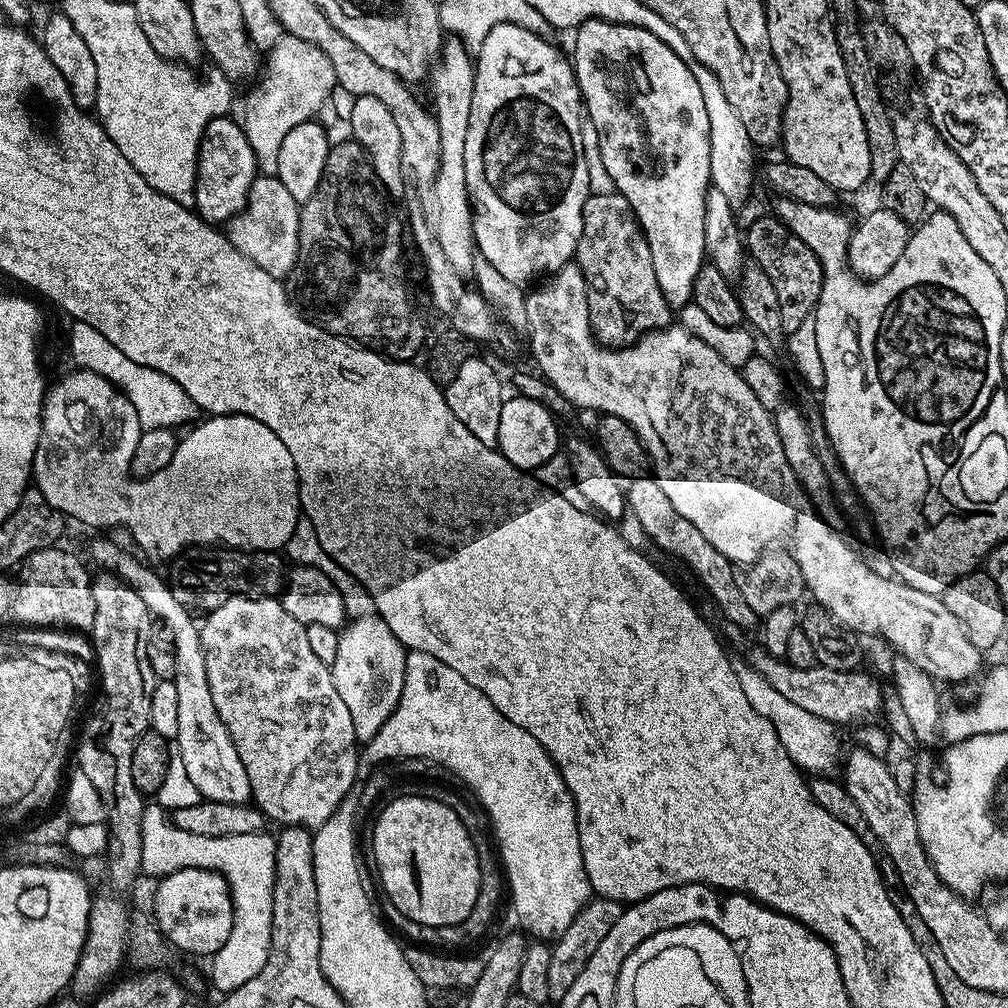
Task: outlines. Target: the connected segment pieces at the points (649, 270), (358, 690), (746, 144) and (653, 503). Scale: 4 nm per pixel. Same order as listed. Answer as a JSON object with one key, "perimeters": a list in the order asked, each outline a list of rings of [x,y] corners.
{"perimeters":[[[[614,191],[610,194],[598,194],[597,196],[589,195],[588,201],[585,202],[584,209],[582,210],[582,238],[576,247],[574,262],[582,270],[584,281],[586,282],[586,290],[588,291],[588,313],[590,314],[592,332],[605,348],[624,348],[628,344],[636,343],[645,332],[658,328],[667,328],[673,323],[673,309],[666,302],[666,298],[658,286],[658,278],[654,278],[654,262],[650,258],[650,246],[646,242],[644,231],[640,229],[640,223],[636,220],[636,215],[630,206],[630,202],[626,202],[626,198],[622,198],[620,192]]],[[[375,614],[349,619],[339,633],[338,658],[334,658],[330,666],[334,690],[338,690],[342,702],[346,702],[346,710],[350,710],[357,741],[367,742],[382,730],[382,722],[386,722],[398,706],[408,652],[394,630],[390,630],[384,619]]],[[[689,48],[686,52],[680,52],[678,58],[682,58],[682,62],[686,62],[686,66],[690,70],[690,74],[694,74],[694,78],[698,81],[698,87],[702,90],[702,102],[706,102],[706,118],[710,118],[710,181],[711,187],[717,190],[726,198],[726,202],[730,202],[734,206],[744,204],[752,196],[752,179],[758,176],[758,168],[756,172],[756,155],[757,149],[754,147],[750,134],[746,134],[746,126],[742,126],[738,114],[734,114],[730,102],[726,102],[726,94],[722,94],[722,86],[718,86],[718,78],[714,78],[714,74],[706,66],[702,66],[702,62],[698,62],[698,58],[694,58],[694,50]]],[[[648,474],[631,477],[626,484],[626,504],[629,509],[638,514],[642,529],[663,553],[680,555],[692,567],[693,574],[700,576],[705,590],[712,595],[730,623],[737,624],[740,628],[748,628],[754,623],[750,605],[746,603],[746,598],[742,598],[740,582],[732,561],[718,554],[718,550],[714,550],[714,546],[706,542],[705,536],[698,534],[697,527],[688,522],[682,514],[678,514],[678,510],[674,510],[673,503],[670,502],[670,498],[666,498],[666,494],[662,492],[655,478]]]]}

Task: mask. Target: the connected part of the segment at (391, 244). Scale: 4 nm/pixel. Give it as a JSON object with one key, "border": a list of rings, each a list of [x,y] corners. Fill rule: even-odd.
{"border":[[[345,138],[331,145],[328,149],[328,157],[326,158],[326,166],[322,170],[322,178],[318,182],[318,190],[314,190],[314,194],[310,194],[308,200],[303,201],[300,205],[300,249],[298,250],[298,258],[294,262],[292,272],[286,277],[286,291],[294,301],[297,309],[304,314],[313,314],[315,323],[321,328],[325,328],[327,332],[332,332],[335,336],[343,336],[363,347],[372,349],[373,352],[379,352],[380,355],[389,357],[393,360],[403,360],[405,362],[413,359],[412,355],[423,349],[424,344],[424,324],[416,317],[416,304],[412,301],[412,292],[408,289],[408,268],[404,265],[404,232],[406,236],[406,224],[396,213],[396,208],[392,205],[393,197],[388,189],[382,186],[382,182],[378,178],[378,174],[374,174],[374,166],[368,160],[366,150],[362,150],[362,146],[357,140]]]}

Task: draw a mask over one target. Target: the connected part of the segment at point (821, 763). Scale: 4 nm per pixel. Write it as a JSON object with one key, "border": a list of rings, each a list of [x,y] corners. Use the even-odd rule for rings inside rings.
{"border":[[[735,661],[733,668],[751,706],[774,726],[778,740],[782,742],[782,746],[786,746],[786,754],[790,754],[792,761],[808,774],[831,773],[833,771],[831,768],[835,764],[837,767],[842,756],[840,740],[836,737],[837,725],[826,718],[818,718],[818,714],[802,710],[802,706],[797,706],[795,702],[789,702],[779,690],[766,681],[766,678],[753,670],[747,661]]]}

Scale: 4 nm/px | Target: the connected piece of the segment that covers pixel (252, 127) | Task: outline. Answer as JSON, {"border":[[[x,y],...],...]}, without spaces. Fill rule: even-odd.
{"border":[[[281,34],[272,48],[267,49],[268,69],[259,77],[260,84],[251,85],[252,93],[244,100],[244,120],[242,127],[250,142],[250,150],[256,155],[256,167],[263,175],[278,174],[278,149],[282,141],[294,126],[302,126],[302,122],[313,119],[316,111],[328,100],[332,91],[337,91],[334,66],[318,46],[310,42],[302,42],[302,38],[294,38]]]}

